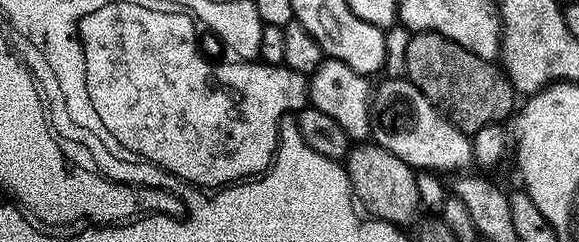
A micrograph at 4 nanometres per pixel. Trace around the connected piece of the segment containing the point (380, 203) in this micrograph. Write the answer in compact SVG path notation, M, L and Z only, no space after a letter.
M375 144L353 145L348 151L346 169L353 199L363 209L365 206L371 217L393 224L404 224L400 222L408 221L411 223L417 217L422 206L416 183L417 171L402 160L398 160L394 152Z

